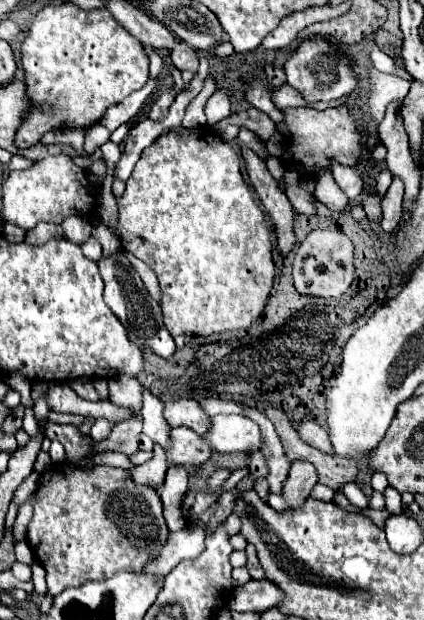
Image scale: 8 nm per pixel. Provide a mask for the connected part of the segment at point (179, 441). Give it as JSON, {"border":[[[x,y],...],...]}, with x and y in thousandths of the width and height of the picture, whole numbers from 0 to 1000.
{"border":[[[406,690],[401,694],[401,719],[392,723],[396,752],[462,752],[495,739],[495,726],[467,700],[443,690]]]}

